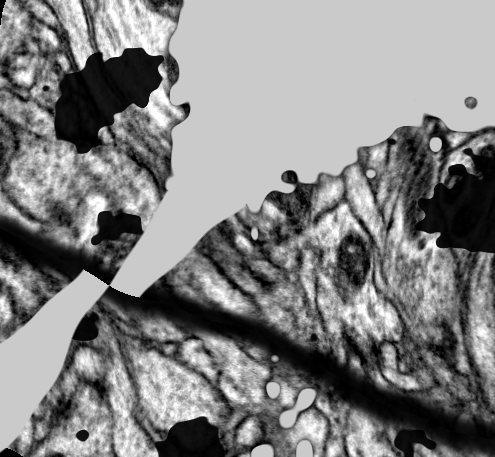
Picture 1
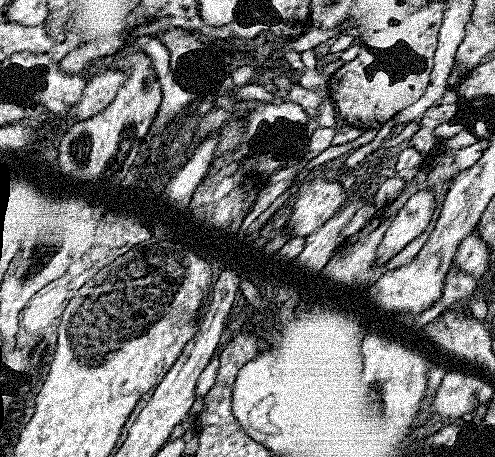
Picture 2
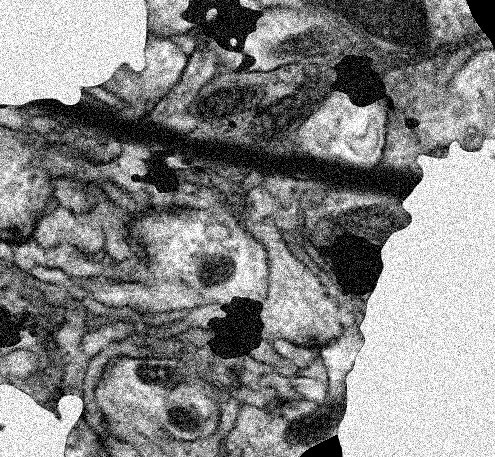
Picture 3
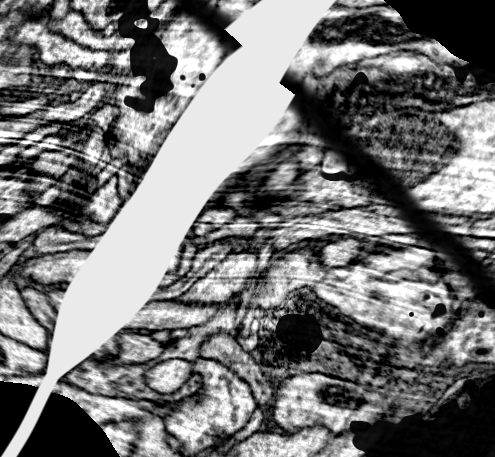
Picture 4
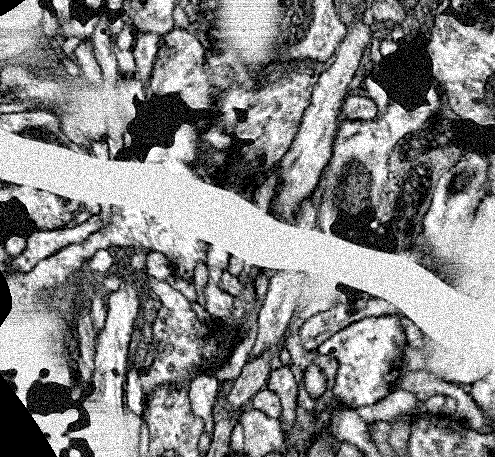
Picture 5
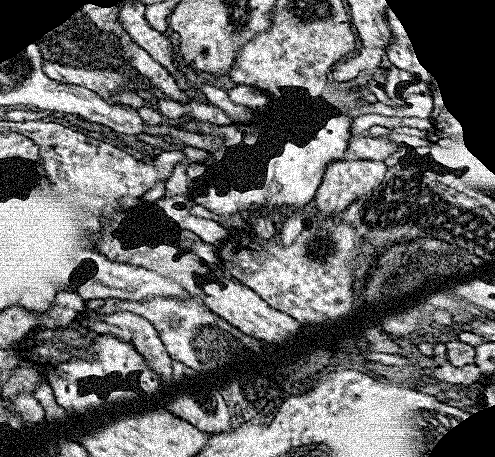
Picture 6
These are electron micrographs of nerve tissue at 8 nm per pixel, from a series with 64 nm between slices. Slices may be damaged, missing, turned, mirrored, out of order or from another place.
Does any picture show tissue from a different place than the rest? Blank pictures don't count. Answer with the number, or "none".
none

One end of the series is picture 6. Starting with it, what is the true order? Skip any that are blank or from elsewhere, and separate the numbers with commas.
6, 5, 4, 3, 2, 1

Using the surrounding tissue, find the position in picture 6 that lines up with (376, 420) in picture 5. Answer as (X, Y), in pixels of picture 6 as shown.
(37, 409)

